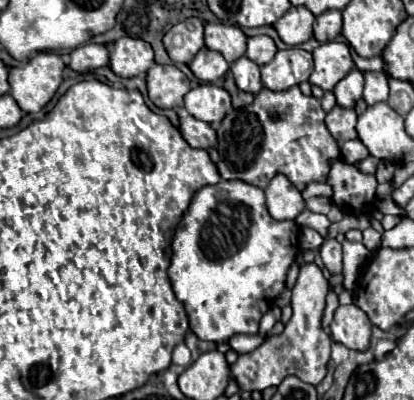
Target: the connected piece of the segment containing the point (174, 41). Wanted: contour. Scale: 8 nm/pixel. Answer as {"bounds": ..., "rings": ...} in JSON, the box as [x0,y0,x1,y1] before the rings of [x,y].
{"bounds":[163,17,205,63],"rings":[[[191,17],[167,31],[163,36],[163,44],[170,59],[175,63],[191,63],[195,53],[205,45],[203,29],[205,21]]]}

